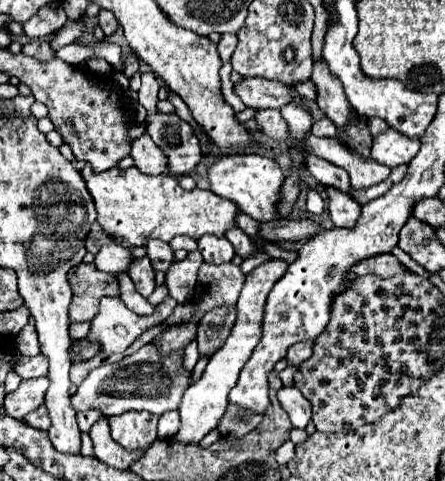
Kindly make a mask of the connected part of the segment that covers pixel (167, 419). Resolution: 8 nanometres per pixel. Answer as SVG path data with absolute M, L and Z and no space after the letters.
M178 412L162 414L162 416L160 416L160 424L158 424L158 438L170 440L172 434L176 434L178 428L180 428L180 416Z

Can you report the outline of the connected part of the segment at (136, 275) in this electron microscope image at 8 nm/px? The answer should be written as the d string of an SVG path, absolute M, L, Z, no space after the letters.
M148 258L134 260L132 266L130 266L130 270L128 270L128 274L130 274L136 290L138 290L144 298L148 298L148 296L154 292L154 288L156 288L154 268L152 268L152 264L150 264Z

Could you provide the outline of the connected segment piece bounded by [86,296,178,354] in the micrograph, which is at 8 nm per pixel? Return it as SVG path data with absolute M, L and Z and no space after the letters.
M104 296L104 298L100 300L100 310L98 310L96 318L92 320L90 334L88 334L86 338L92 340L92 342L98 342L98 344L102 346L102 352L106 352L106 354L110 354L110 352L124 352L142 332L146 332L148 328L152 328L152 326L164 322L164 320L174 312L176 304L178 304L178 302L168 296L162 304L156 306L156 312L154 312L152 316L138 316L138 314L134 314L132 310L128 310L128 308L124 306L124 302L122 302L118 296L116 296L116 298Z

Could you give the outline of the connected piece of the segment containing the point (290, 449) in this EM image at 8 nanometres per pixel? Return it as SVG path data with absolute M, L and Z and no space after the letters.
M291 441L285 442L276 451L276 461L280 465L287 464L295 455L295 445Z

